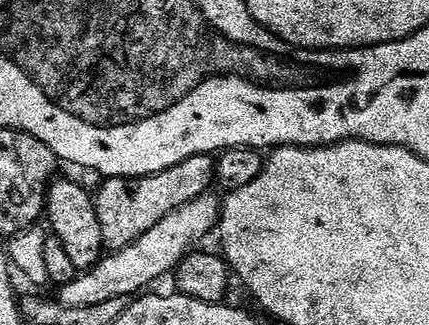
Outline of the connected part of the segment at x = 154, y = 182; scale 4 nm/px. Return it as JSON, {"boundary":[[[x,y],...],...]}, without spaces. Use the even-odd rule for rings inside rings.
{"boundary":[[[208,154],[195,156],[153,176],[110,176],[103,183],[94,192],[98,222],[102,226],[102,242],[109,253],[121,252],[126,246],[138,242],[146,230],[154,230],[162,218],[186,206],[186,202],[209,195],[216,184],[216,160]]]}

